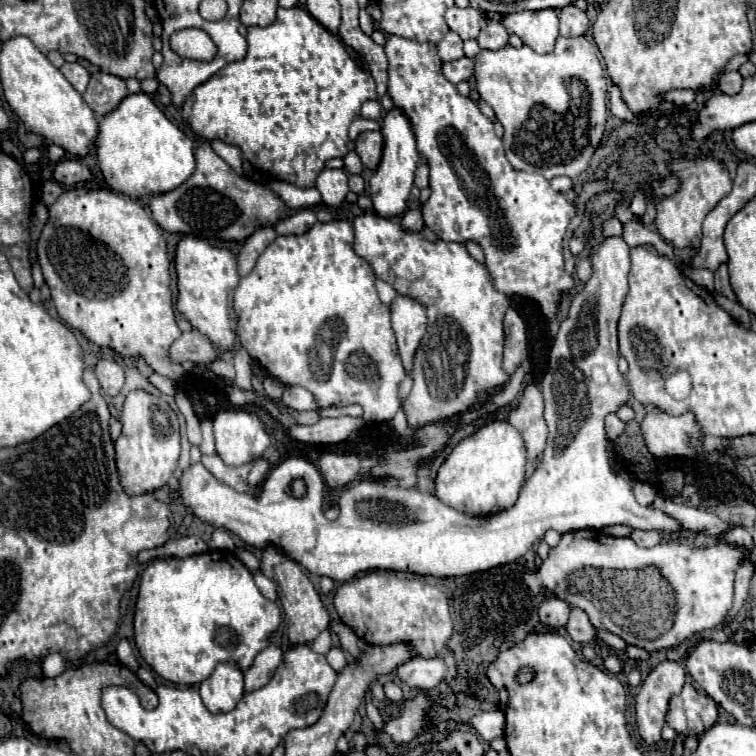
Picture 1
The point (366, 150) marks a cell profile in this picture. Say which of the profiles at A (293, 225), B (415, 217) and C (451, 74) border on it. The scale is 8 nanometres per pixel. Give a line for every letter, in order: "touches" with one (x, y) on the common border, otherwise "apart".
A: apart
B: apart
C: apart

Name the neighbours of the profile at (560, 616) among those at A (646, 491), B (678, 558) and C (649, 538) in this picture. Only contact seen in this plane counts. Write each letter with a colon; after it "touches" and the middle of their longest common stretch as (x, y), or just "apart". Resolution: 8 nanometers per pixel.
A: apart
B: touches (560, 599)
C: apart

